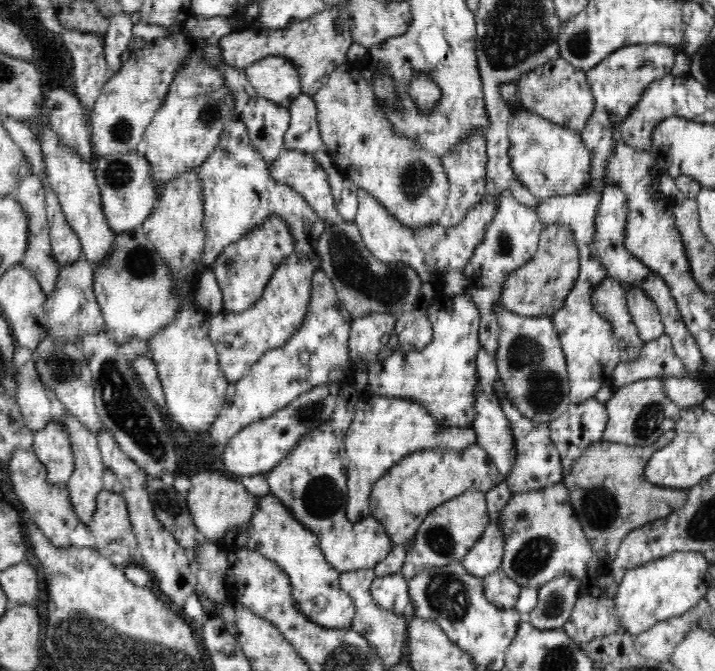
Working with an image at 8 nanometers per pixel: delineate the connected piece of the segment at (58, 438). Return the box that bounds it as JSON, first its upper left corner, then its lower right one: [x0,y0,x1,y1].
[33,420,74,484]

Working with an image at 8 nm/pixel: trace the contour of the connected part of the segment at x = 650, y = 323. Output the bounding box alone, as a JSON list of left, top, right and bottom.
[626,288,665,342]

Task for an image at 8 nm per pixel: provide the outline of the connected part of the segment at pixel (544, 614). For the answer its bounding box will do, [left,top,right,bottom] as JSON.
[525,573,580,630]

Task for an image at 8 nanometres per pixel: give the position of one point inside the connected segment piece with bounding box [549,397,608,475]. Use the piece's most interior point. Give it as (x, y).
(583, 423)

